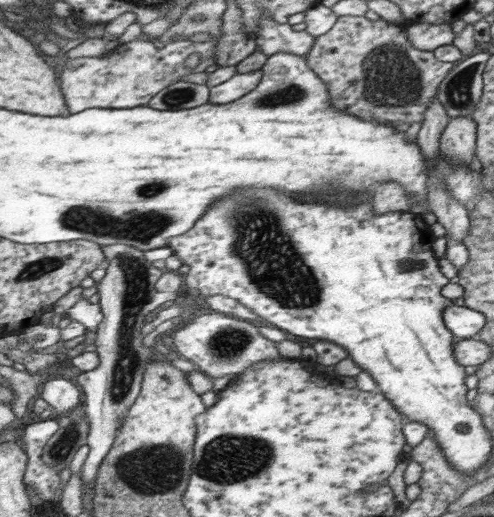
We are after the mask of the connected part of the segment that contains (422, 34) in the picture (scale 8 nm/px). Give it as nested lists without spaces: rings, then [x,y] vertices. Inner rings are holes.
[[[412,22],[407,34],[415,49],[429,52],[453,43],[456,37],[451,24],[427,24],[426,22]]]

